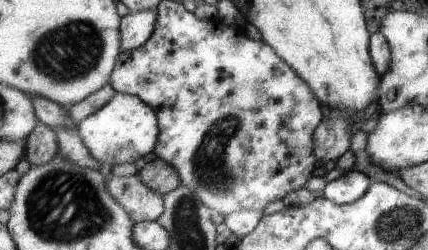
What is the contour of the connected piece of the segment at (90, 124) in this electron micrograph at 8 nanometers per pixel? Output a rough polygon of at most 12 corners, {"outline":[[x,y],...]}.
{"outline":[[117,92],[78,125],[91,155],[138,164],[159,142],[157,110]]}

